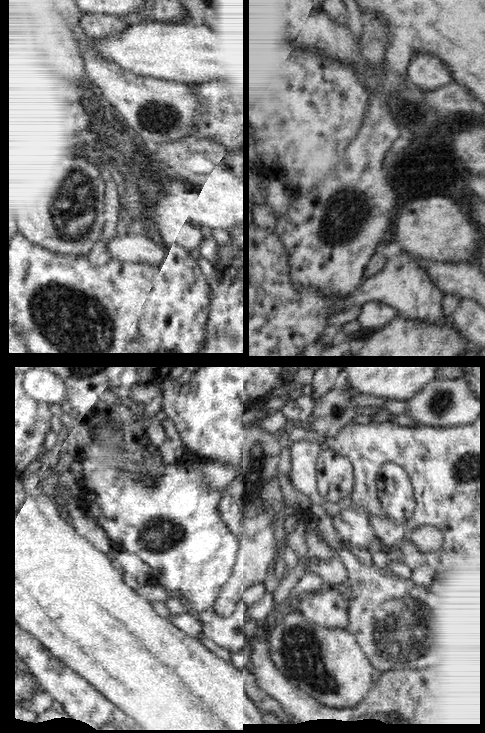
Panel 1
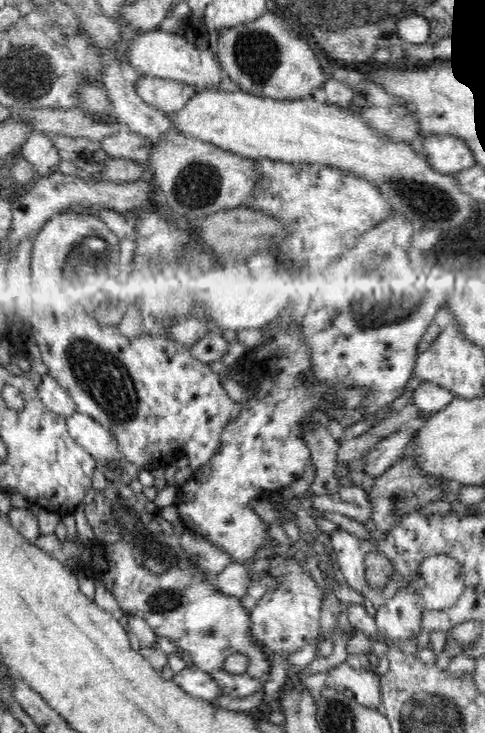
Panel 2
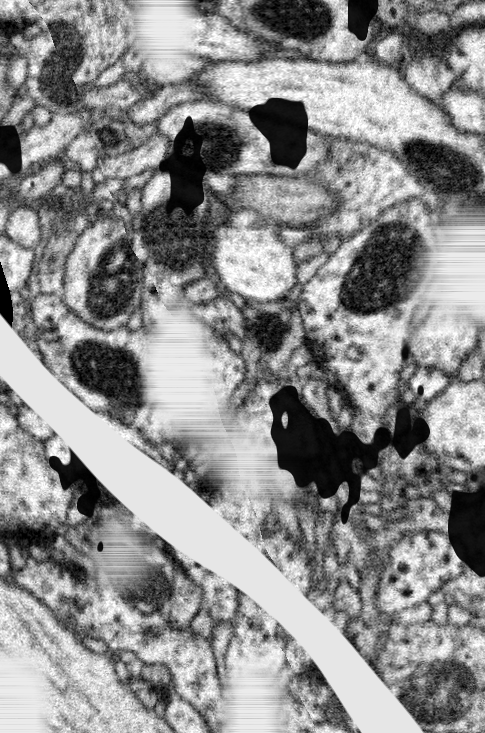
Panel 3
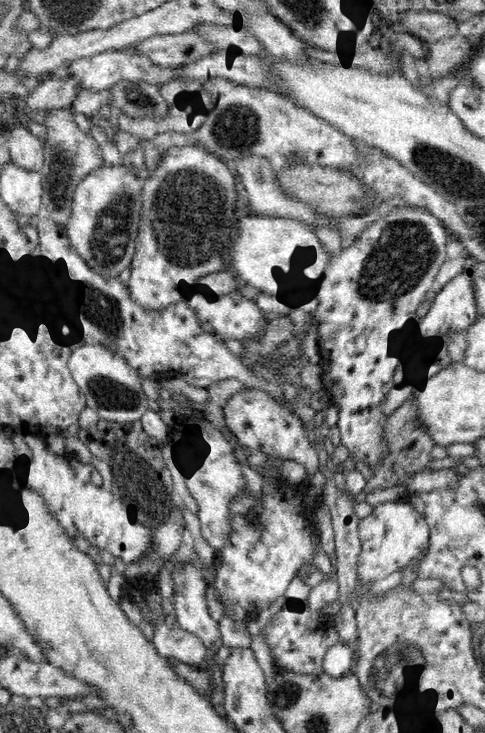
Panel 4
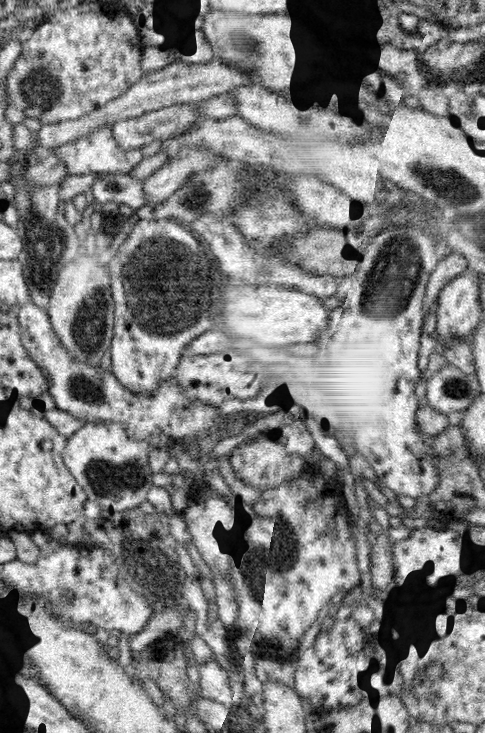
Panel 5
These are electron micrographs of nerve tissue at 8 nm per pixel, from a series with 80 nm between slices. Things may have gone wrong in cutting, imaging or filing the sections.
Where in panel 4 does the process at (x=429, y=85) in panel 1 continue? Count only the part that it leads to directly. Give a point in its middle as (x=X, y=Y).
(x=481, y=116)

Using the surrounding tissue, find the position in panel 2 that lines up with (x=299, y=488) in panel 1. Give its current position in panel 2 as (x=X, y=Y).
(x=341, y=580)

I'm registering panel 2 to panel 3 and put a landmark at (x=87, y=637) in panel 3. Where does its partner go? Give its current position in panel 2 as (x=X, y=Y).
(x=99, y=601)

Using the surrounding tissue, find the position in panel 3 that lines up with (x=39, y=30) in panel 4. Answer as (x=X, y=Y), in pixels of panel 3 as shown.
(x=43, y=110)

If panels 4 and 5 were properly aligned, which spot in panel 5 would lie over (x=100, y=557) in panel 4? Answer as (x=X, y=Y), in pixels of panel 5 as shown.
(x=115, y=634)

